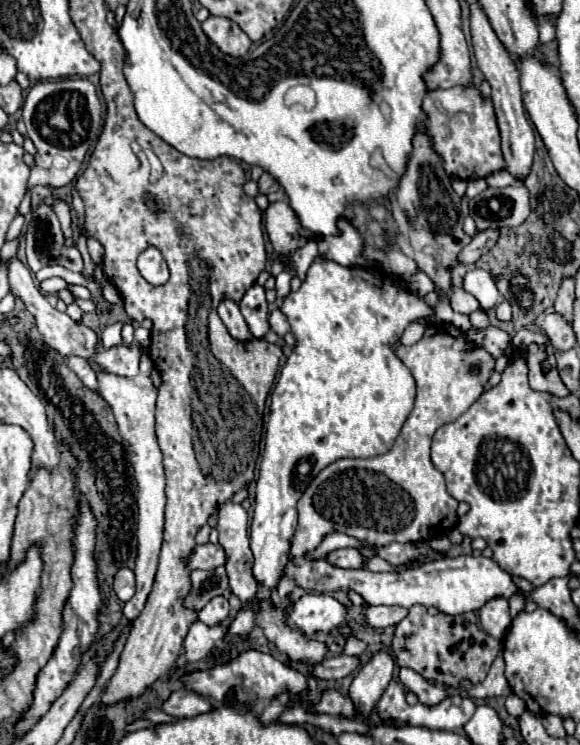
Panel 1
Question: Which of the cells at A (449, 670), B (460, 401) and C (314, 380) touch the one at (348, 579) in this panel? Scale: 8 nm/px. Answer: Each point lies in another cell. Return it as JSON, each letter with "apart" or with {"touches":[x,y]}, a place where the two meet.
{"A":{"touches":[457,613]},"B":{"touches":[298,556]},"C":{"touches":[285,565]}}

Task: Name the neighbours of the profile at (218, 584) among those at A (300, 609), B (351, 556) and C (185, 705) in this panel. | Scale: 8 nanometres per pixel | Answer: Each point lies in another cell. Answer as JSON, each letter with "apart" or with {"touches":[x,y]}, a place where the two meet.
{"A":"apart","B":"apart","C":"apart"}

